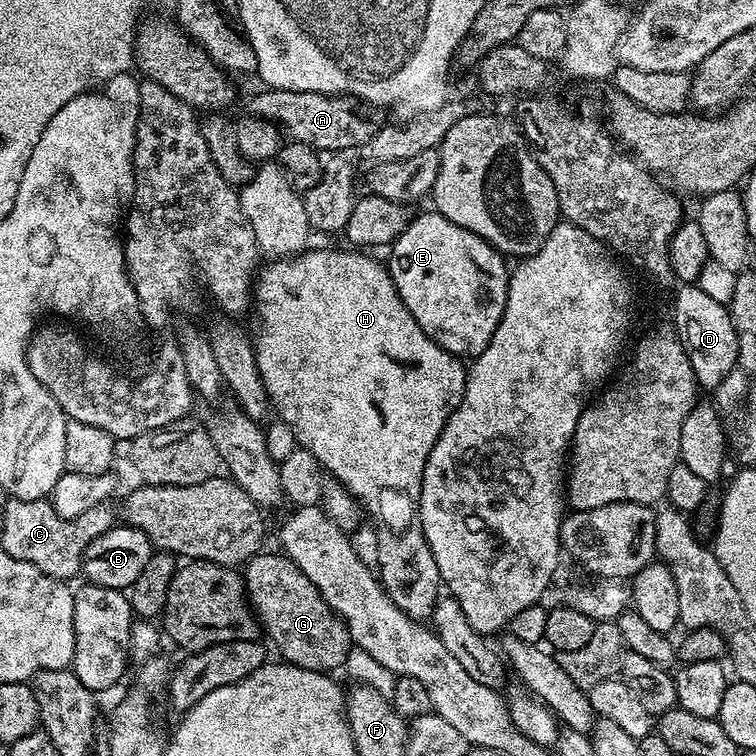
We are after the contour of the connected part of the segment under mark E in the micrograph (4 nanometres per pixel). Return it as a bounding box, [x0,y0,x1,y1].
[388,210,510,356]

